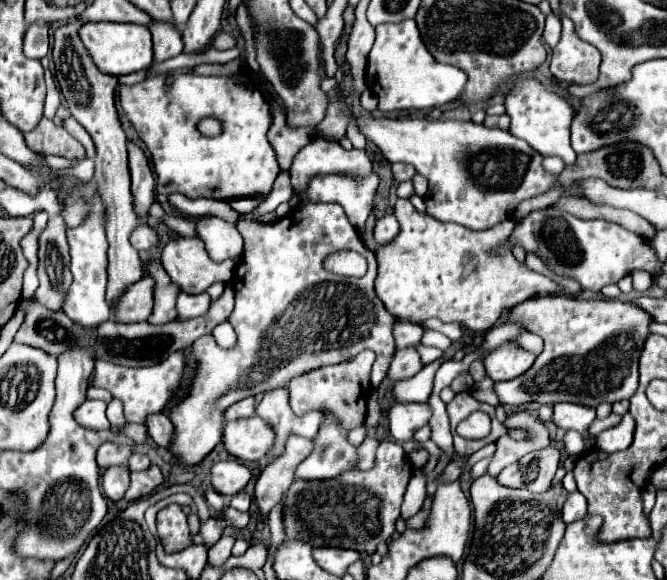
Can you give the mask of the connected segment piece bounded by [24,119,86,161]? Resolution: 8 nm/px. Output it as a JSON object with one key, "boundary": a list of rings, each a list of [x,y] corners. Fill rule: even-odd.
{"boundary":[[[42,119],[38,127],[24,135],[30,149],[36,153],[62,155],[72,161],[80,161],[86,157],[86,151],[80,141],[76,141],[64,127],[56,127],[52,121]]]}

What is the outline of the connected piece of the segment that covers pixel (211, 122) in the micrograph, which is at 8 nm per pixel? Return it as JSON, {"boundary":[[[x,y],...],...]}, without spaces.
{"boundary":[[[204,119],[204,121],[200,121],[198,129],[200,129],[204,135],[218,135],[218,133],[222,131],[222,125],[220,125],[220,121],[216,121],[216,119]]]}

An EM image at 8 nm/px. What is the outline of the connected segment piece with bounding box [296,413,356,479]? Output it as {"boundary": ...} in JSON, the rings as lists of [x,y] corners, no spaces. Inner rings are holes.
{"boundary":[[[324,413],[326,421],[314,439],[314,451],[298,465],[296,479],[328,479],[356,467],[356,447],[346,441],[348,431]]]}

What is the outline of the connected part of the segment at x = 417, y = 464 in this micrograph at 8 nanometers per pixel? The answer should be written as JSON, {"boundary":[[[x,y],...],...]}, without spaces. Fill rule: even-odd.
{"boundary":[[[418,449],[418,451],[414,451],[414,453],[408,453],[408,457],[410,457],[414,469],[422,469],[422,467],[426,465],[426,461],[430,459],[430,455],[428,455],[426,449]]]}

